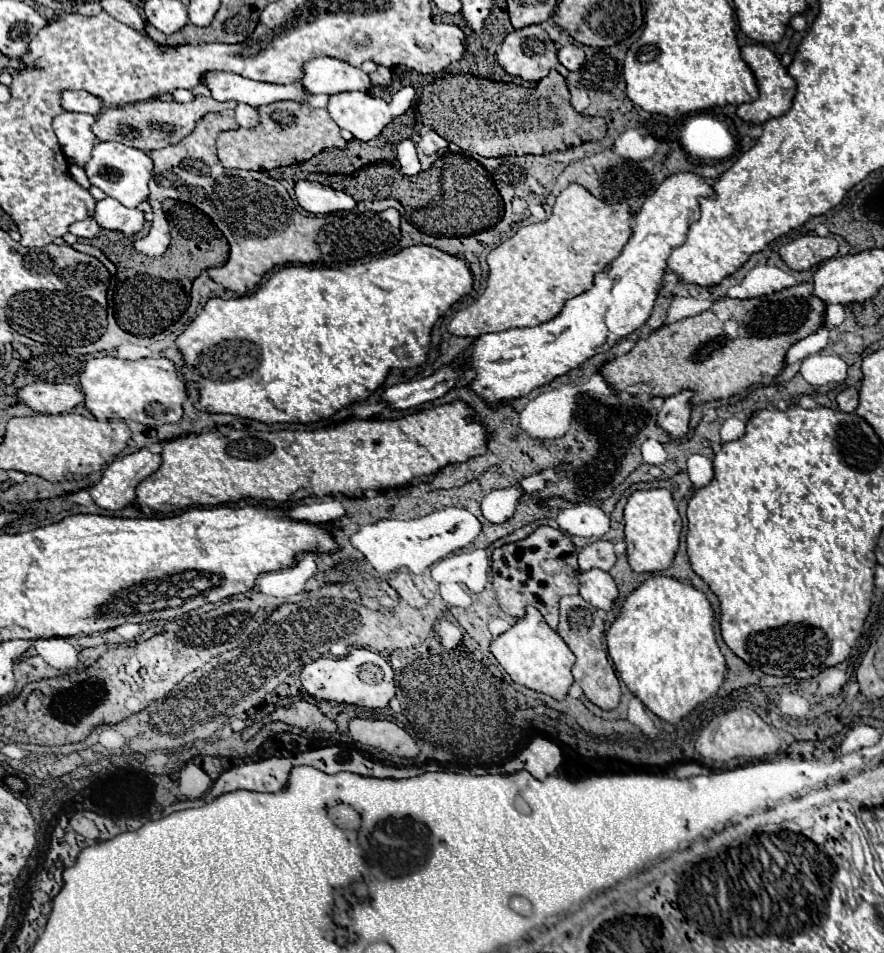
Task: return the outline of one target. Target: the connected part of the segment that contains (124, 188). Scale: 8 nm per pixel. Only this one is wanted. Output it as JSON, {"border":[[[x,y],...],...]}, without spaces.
{"border":[[[98,142],[92,150],[92,158],[86,164],[86,174],[90,184],[106,192],[106,196],[116,198],[128,208],[136,208],[140,202],[148,200],[148,180],[152,178],[152,160],[146,152],[124,146],[120,142]]]}

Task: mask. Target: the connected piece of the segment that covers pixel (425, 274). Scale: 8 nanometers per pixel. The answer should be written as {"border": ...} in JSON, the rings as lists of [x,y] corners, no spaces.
{"border":[[[416,244],[408,246],[392,256],[380,256],[372,262],[366,264],[354,264],[354,266],[344,266],[344,268],[308,268],[308,266],[284,266],[276,270],[266,284],[262,284],[256,292],[240,298],[210,298],[204,306],[204,310],[192,320],[192,324],[178,336],[176,344],[180,352],[184,354],[186,366],[184,366],[184,378],[198,382],[200,384],[200,402],[196,408],[212,414],[236,414],[242,418],[252,418],[264,424],[274,424],[274,422],[300,422],[300,424],[310,424],[318,422],[322,418],[330,418],[338,410],[350,406],[352,402],[362,402],[368,400],[372,392],[376,392],[388,378],[392,368],[414,368],[420,366],[430,348],[430,334],[432,326],[436,320],[460,298],[464,298],[474,286],[474,276],[466,260],[458,254],[448,254],[436,246],[426,246],[426,244]]]}

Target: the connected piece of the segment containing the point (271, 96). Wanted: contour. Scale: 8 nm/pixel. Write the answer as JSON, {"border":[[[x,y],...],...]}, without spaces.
{"border":[[[208,72],[204,76],[204,86],[210,90],[212,98],[218,102],[236,100],[242,104],[262,106],[280,100],[296,100],[306,102],[310,96],[304,96],[304,88],[300,84],[264,84],[256,80],[248,80],[230,72]]]}

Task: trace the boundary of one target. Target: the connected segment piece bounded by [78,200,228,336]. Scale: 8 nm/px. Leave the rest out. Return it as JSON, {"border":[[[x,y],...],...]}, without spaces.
{"border":[[[170,200],[170,234],[172,242],[164,256],[150,258],[137,252],[134,240],[144,237],[151,223],[145,222],[143,229],[134,236],[122,236],[118,232],[102,232],[96,238],[78,238],[78,242],[98,246],[108,260],[116,266],[116,320],[118,326],[134,336],[154,336],[170,328],[190,304],[192,282],[208,268],[222,266],[228,258],[228,242],[212,220],[198,208]]]}

